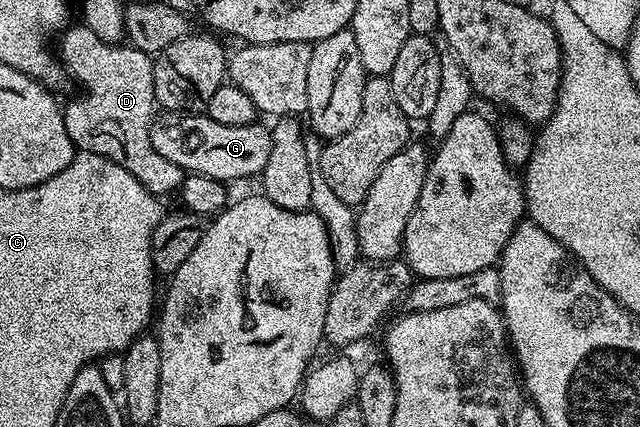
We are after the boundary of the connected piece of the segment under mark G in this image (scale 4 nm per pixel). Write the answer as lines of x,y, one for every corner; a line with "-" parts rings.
165,111
158,114
152,125
149,126
151,145
155,145
155,153
159,157
167,157
175,165
181,167
182,172
196,173
215,177
222,181
229,179
249,179
260,176
262,169
267,165
270,156
273,137
268,126
260,127
260,122
254,121
247,125
219,125
219,121
209,118
205,113
181,113

